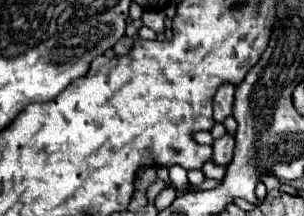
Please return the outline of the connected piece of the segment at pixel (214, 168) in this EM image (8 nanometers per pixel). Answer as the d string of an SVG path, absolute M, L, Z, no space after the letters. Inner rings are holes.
M212 160L207 161L203 167L202 171L206 178L221 180L226 172L227 166L220 166L215 164Z

